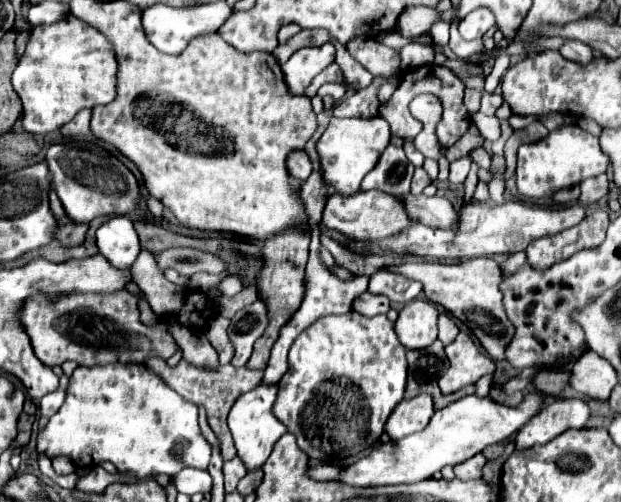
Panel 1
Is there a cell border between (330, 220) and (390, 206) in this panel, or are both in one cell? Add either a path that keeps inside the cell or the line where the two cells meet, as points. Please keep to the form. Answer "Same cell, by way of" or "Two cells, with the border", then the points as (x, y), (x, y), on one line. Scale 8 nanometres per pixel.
Same cell, by way of (352, 226)

